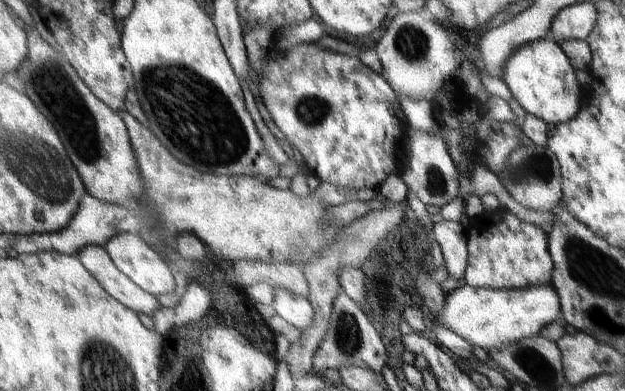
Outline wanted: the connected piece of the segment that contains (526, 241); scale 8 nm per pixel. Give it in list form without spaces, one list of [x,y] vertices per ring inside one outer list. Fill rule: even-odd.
[[[502,207],[494,213],[485,213],[480,220],[472,220],[465,236],[468,250],[466,285],[501,290],[551,284],[554,262],[548,251],[546,228],[524,222]]]

